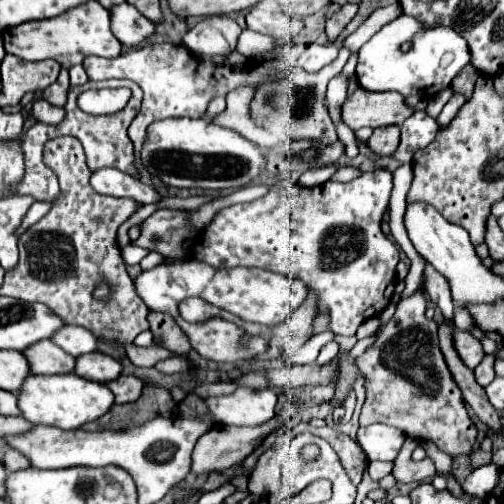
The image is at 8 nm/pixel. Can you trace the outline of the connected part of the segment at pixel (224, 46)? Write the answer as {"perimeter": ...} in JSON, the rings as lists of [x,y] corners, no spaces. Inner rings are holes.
{"perimeter":[[[207,17],[183,35],[183,45],[193,53],[229,55],[237,47],[241,27],[229,17]]]}

